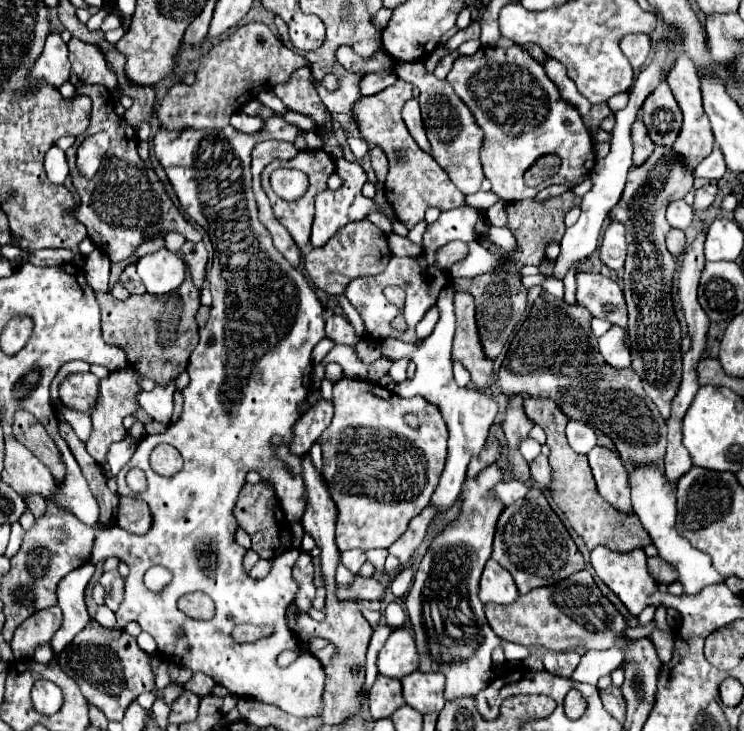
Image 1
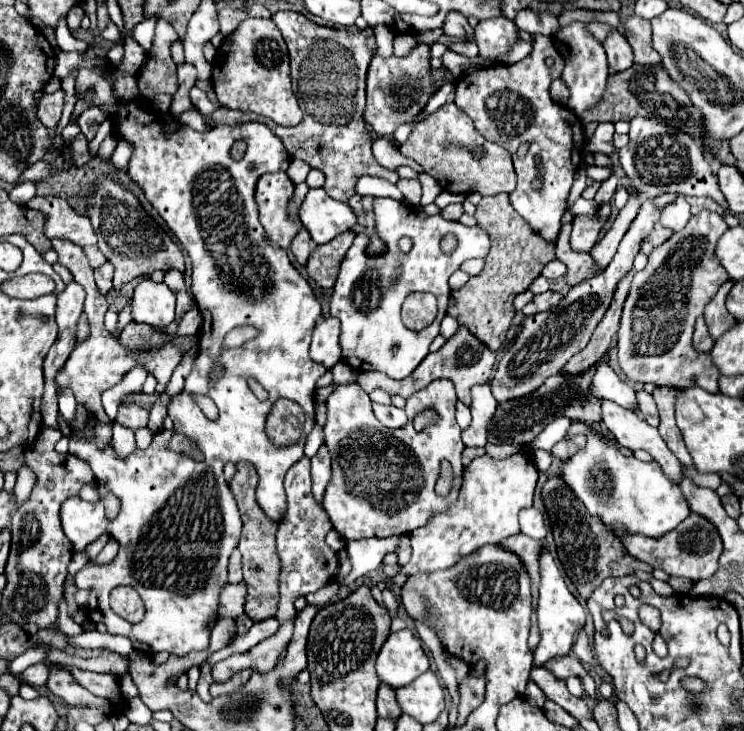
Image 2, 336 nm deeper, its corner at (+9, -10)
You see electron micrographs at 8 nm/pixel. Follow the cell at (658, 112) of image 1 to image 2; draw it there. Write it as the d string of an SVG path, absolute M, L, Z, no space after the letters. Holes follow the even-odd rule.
M632 118L630 120L630 142L620 150L620 164L626 176L632 180L634 190L644 194L646 198L656 198L664 192L678 192L684 196L706 196L716 200L724 210L726 198L718 190L718 178L714 166L706 162L700 146L680 130L674 130L666 124L654 122L650 118Z

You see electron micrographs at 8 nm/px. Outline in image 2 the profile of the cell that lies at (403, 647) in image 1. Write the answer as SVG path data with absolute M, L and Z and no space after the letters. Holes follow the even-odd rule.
M408 628L400 632L392 632L376 658L376 672L380 682L392 688L410 684L428 668L430 662L428 656L424 654L422 642Z

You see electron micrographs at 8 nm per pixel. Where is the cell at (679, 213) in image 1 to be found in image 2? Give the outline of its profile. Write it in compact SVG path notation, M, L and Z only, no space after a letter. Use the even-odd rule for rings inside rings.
M678 196L672 204L662 208L662 216L660 216L660 224L670 228L672 232L680 232L688 220L690 220L690 204L686 202L684 196Z

